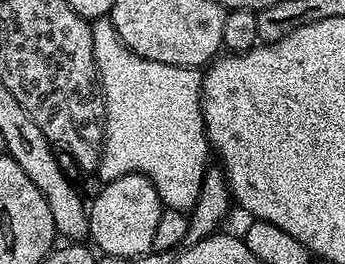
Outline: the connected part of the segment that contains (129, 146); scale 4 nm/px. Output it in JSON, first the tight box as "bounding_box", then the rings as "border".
{"bounding_box":[91,16,211,211],"border":[[[107,16],[92,19],[91,25],[94,63],[105,105],[104,142],[96,176],[106,183],[119,176],[142,174],[153,181],[162,207],[192,211],[211,159],[201,111],[202,71],[192,66],[159,64],[131,52],[119,40]]]}

